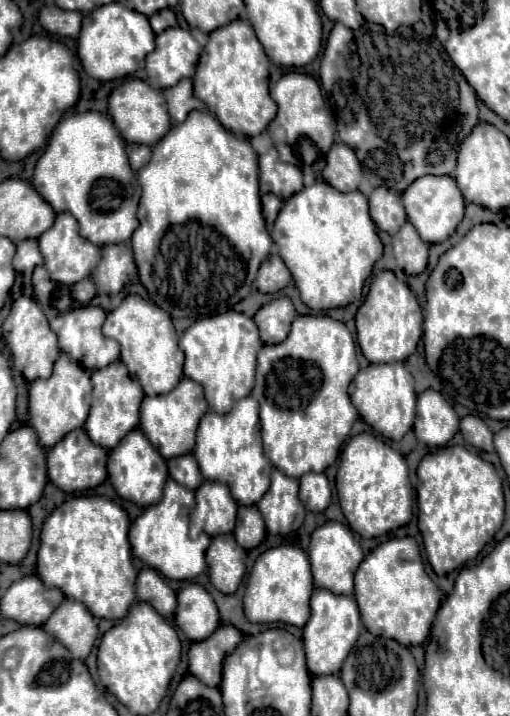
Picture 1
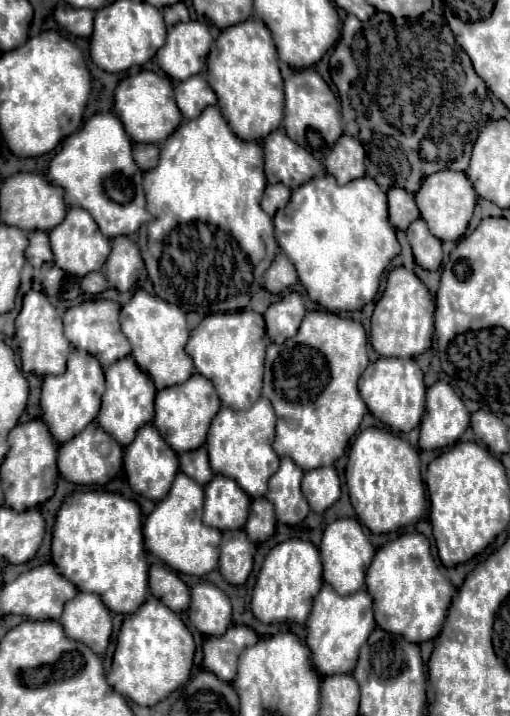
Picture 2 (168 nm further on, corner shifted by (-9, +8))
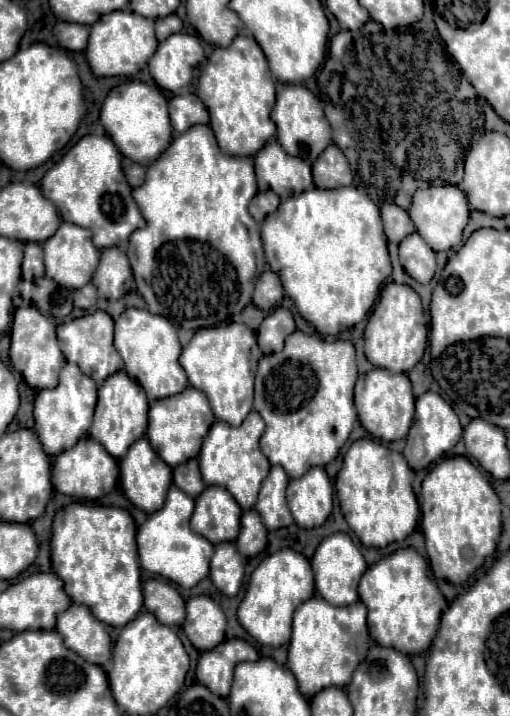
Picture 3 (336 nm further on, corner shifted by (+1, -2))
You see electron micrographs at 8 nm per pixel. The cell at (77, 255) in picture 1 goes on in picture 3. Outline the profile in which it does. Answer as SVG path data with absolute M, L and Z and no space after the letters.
M62 223L60 229L56 231L56 235L52 235L44 245L44 267L46 267L46 275L50 279L54 279L58 285L68 287L68 289L80 289L84 287L100 261L100 251L92 245L92 233L80 225L74 223Z

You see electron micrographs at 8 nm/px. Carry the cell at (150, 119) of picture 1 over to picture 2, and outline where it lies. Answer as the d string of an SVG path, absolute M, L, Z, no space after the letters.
M138 71L122 79L114 93L114 109L126 129L126 133L136 143L162 143L180 125L182 115L174 101L172 81L166 75L156 75L154 71Z

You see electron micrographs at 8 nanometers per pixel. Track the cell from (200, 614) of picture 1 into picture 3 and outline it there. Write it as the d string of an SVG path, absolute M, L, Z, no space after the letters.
M190 597L186 601L186 619L182 629L198 651L208 651L224 641L226 615L212 597Z

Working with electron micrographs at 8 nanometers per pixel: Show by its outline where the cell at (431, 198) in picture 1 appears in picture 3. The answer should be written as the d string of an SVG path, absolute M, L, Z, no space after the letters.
M442 185L442 187L428 187L418 189L412 197L412 205L408 209L412 223L416 225L416 231L420 237L434 249L434 251L448 251L450 247L458 245L462 241L462 231L468 223L468 201L466 195L454 187L454 185Z

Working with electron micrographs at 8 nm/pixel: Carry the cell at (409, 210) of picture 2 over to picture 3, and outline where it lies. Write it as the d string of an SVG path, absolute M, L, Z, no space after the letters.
M382 203L382 221L384 221L384 233L390 243L398 245L406 235L410 235L414 229L414 223L408 217L408 211L398 207L396 203Z

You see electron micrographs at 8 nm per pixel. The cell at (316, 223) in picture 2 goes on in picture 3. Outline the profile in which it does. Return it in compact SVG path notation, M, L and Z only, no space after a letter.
M356 187L340 189L308 189L292 195L280 203L278 213L270 213L262 223L262 243L266 261L272 271L280 273L286 295L294 301L300 315L316 327L318 333L336 337L344 329L360 323L372 309L380 285L392 273L386 249L386 235L382 231L380 207Z

